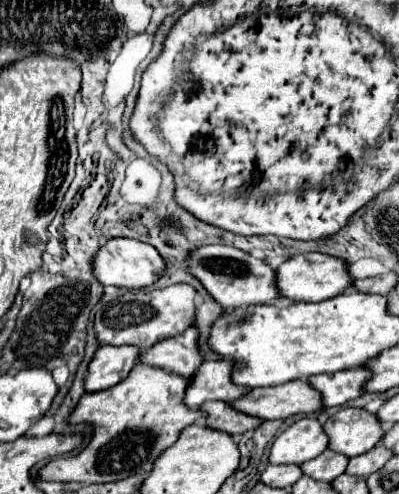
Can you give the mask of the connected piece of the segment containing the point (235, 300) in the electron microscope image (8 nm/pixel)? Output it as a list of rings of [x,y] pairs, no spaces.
[[[214,244],[214,246],[202,246],[190,254],[188,270],[200,278],[204,288],[212,294],[212,298],[222,304],[224,308],[238,308],[238,306],[252,306],[252,304],[276,304],[282,296],[276,286],[276,272],[272,266],[268,266],[264,260],[250,256],[248,252]]]

